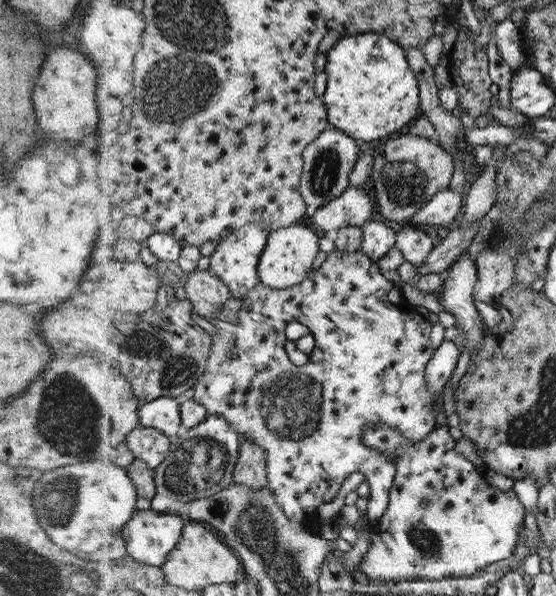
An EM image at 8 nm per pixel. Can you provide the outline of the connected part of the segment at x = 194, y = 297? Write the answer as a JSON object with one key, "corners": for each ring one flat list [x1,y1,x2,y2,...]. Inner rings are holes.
{"corners":[[209,268,193,271,185,284,187,297,192,300,195,311,208,320,217,318,225,302,234,296,232,288]]}

